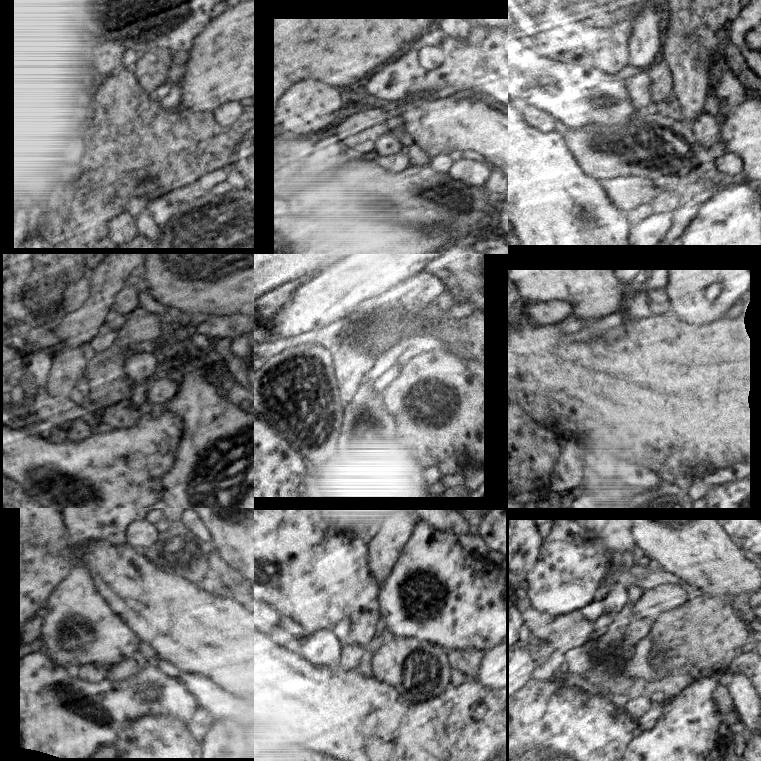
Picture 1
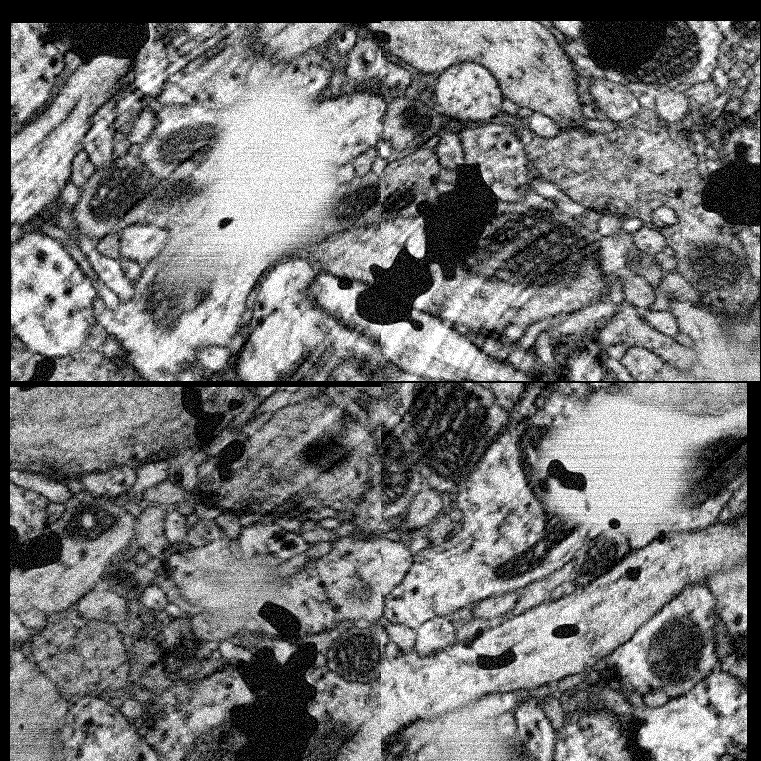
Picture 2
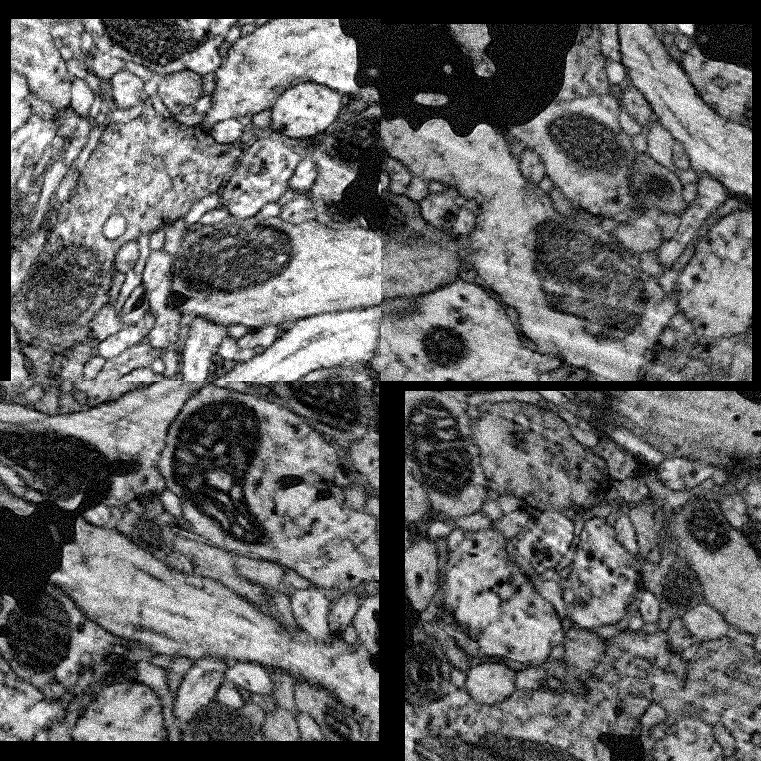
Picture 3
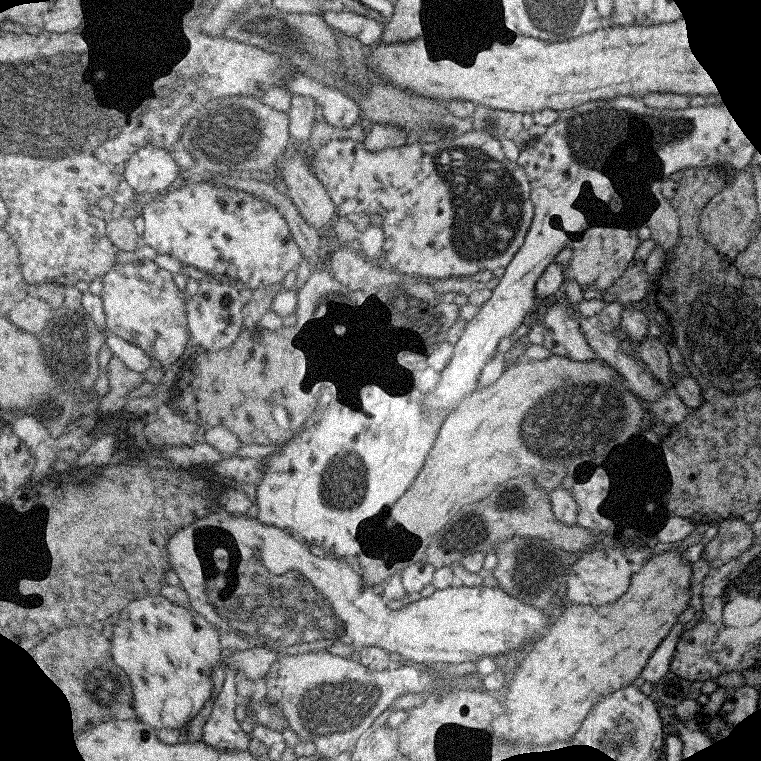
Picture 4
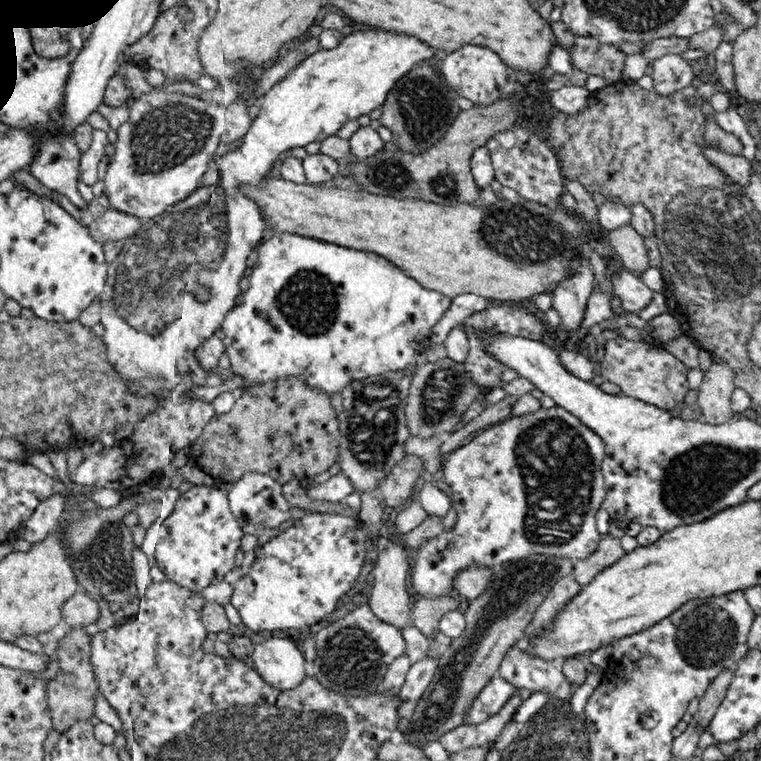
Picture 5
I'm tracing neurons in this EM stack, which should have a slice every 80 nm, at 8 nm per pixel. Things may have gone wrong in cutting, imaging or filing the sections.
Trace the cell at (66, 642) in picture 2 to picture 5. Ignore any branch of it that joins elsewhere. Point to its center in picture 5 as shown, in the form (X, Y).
(73, 693)

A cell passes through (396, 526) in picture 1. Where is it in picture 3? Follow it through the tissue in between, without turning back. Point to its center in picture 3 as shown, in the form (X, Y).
(420, 564)

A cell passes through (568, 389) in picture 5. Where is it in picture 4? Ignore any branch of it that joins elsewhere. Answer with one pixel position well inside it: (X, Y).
(588, 156)

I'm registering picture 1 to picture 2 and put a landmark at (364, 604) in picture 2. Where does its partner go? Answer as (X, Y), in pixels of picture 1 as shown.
(419, 607)

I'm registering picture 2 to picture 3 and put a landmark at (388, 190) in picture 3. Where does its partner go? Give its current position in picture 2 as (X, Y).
(369, 175)

